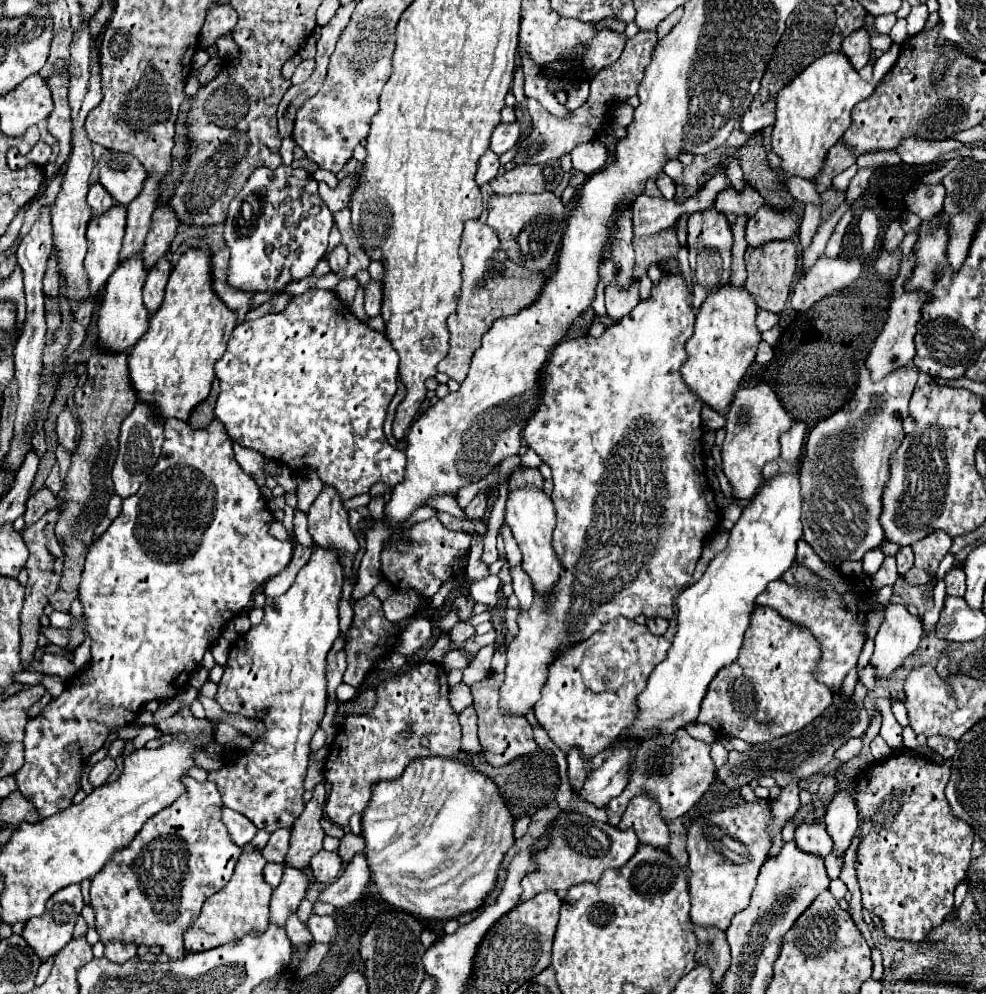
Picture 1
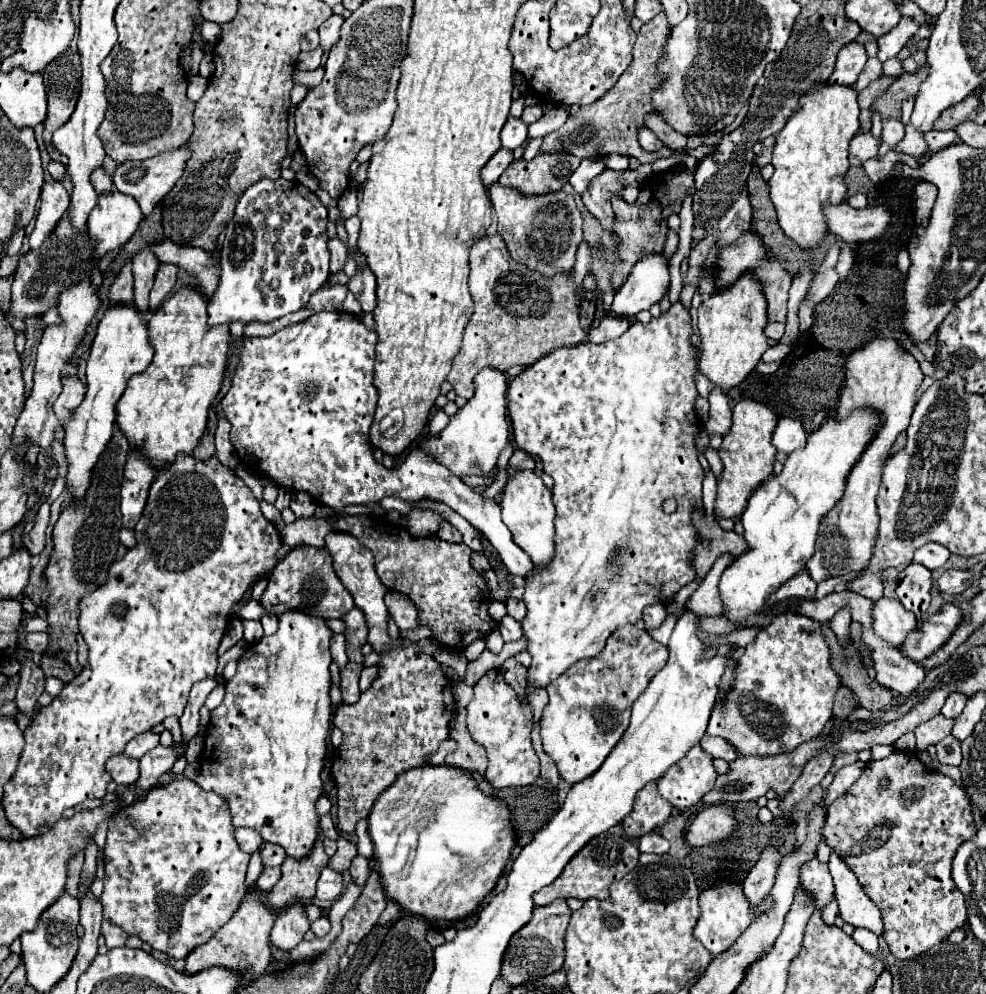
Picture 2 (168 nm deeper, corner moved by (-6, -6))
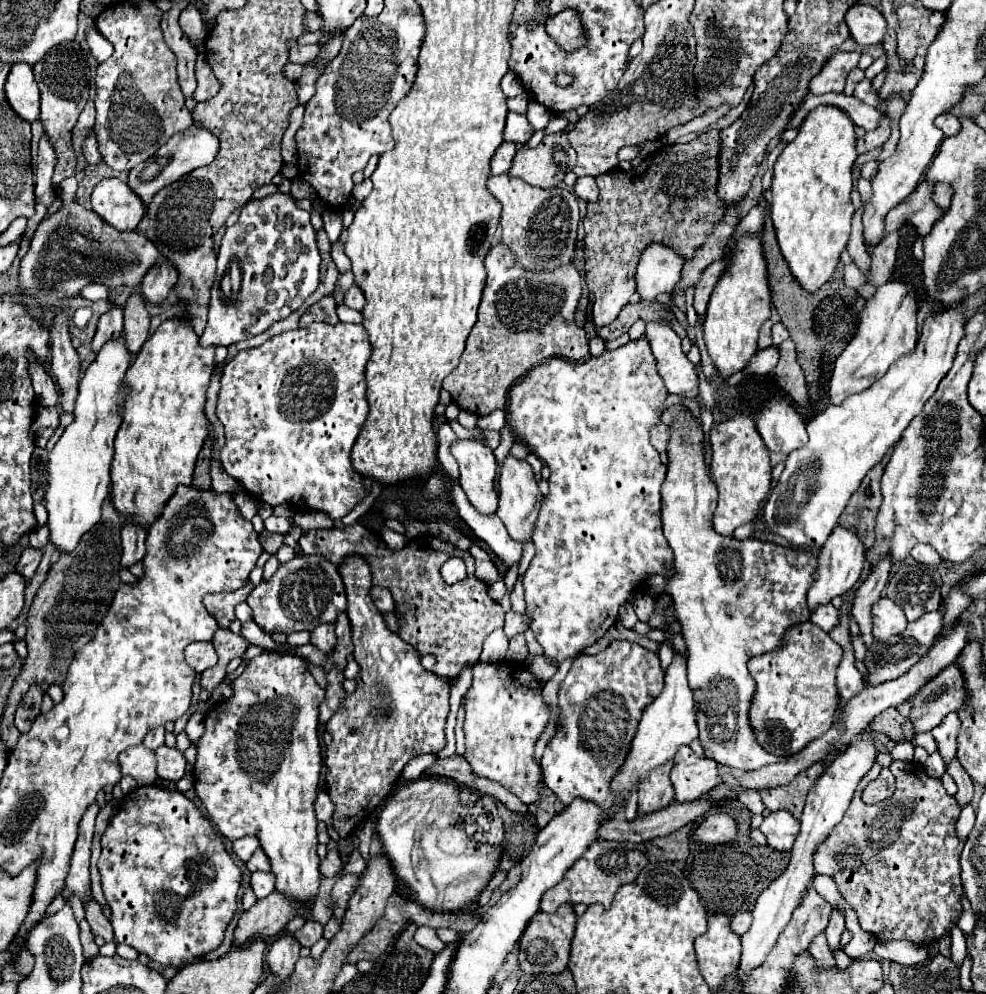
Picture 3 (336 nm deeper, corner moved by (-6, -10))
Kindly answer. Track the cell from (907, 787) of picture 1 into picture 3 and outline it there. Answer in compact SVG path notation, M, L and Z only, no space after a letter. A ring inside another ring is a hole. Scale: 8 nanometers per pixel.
M892 761L890 771L896 777L896 791L890 799L876 805L866 805L862 801L862 791L880 773L878 763L862 777L844 819L832 829L826 841L818 845L814 853L814 869L818 875L828 875L836 881L844 899L858 913L860 927L878 941L906 939L916 945L930 945L952 929L962 911L960 853L964 843L954 831L954 821L960 815L960 807L956 799L944 791L942 781L928 777L922 765L914 761Z

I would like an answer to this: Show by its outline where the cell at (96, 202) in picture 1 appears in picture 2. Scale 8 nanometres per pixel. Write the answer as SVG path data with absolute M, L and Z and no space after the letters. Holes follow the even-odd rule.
M102 167L96 169L96 171L90 175L90 179L92 179L92 185L94 185L94 189L96 189L98 195L102 195L102 193L112 193L112 191L114 191L114 183L112 183L110 175L108 175Z

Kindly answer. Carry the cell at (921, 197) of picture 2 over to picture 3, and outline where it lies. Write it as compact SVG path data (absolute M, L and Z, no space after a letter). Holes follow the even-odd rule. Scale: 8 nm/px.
M936 183L936 189L934 189L934 201L946 211L950 207L950 201L952 201L952 195L954 195L954 189L946 183Z

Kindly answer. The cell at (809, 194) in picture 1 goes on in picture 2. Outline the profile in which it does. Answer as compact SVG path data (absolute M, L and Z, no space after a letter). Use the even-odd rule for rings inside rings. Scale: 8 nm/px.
M842 201L840 205L824 205L822 209L828 229L846 243L876 239L890 223L890 213L884 207L854 209L848 201Z

